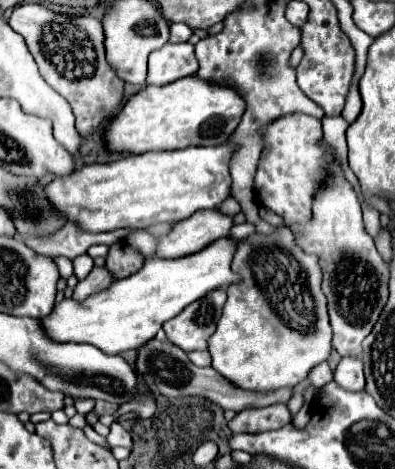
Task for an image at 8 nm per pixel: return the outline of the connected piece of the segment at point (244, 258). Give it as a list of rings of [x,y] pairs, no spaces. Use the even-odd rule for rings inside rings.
[[[276,226],[272,234],[254,232],[242,238],[232,268],[242,280],[226,288],[228,300],[208,344],[214,370],[244,390],[264,392],[300,384],[332,350],[318,256],[304,252],[290,228]]]

